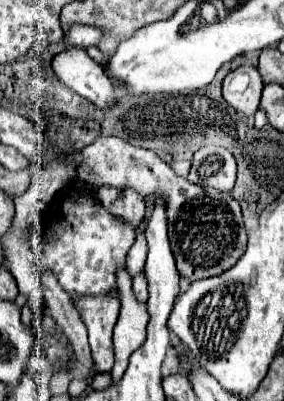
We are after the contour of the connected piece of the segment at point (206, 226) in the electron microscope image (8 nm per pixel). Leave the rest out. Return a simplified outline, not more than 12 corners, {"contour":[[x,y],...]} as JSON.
{"contour":[[118,136],[82,150],[94,186],[164,198],[180,276],[218,276],[246,250],[240,204]]}

